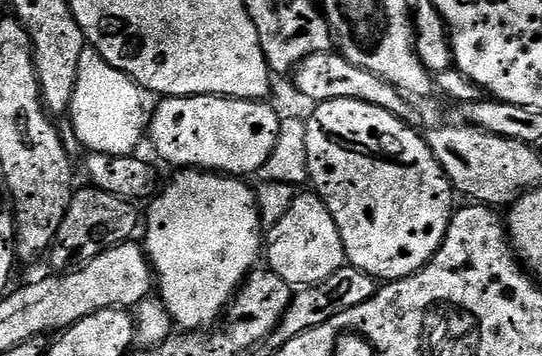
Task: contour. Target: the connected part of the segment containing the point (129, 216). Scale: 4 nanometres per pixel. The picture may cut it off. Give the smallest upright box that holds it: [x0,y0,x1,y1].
[48,186,140,272]

